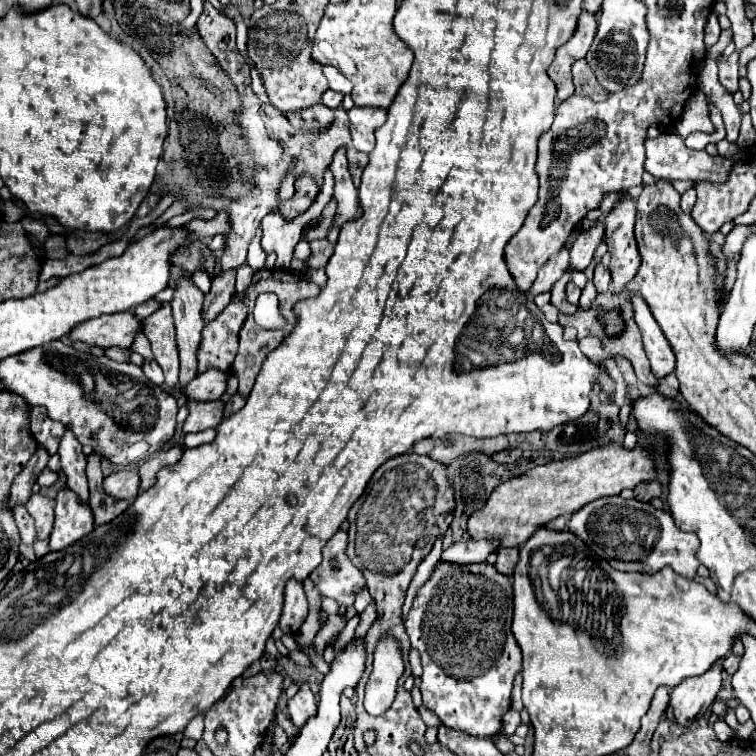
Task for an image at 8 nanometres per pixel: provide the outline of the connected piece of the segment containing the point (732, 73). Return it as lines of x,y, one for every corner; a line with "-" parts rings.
732,52
728,58
720,54
716,58
718,64
718,80
726,88
726,92
734,94
738,90
738,52

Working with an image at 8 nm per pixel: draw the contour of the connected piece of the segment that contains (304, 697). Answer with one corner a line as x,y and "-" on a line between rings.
306,684
300,686
298,694
288,700
288,714
296,728
302,728
306,720
316,714
316,698

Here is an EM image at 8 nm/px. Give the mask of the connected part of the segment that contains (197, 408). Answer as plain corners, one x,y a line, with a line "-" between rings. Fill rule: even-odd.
188,400
186,406
188,406
188,418
182,426
184,434
216,428
224,418
224,402
222,400
214,400
214,402

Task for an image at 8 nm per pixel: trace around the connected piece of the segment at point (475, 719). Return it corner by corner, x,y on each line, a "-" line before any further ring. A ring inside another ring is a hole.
438,562
412,602
406,616
406,632
412,640
412,648
420,652
422,660
422,702
442,720
444,726
452,730
482,738
492,738
502,730
502,714
510,710
512,682
522,670
520,646
510,630
512,598
514,592
510,578
498,574
496,566
492,564
480,562
458,566
452,562

